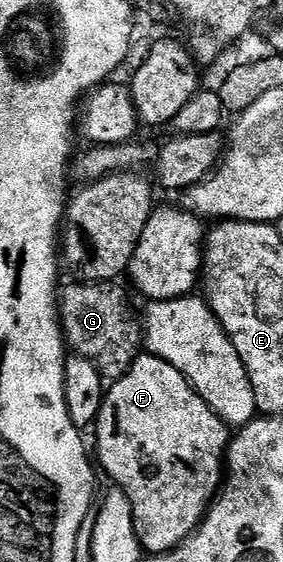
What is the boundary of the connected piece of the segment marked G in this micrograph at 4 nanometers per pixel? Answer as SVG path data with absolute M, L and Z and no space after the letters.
M75 283L59 290L58 320L64 335L67 348L75 356L90 359L100 368L101 377L109 382L122 379L137 357L142 353L142 325L139 320L132 318L132 309L124 298L124 289L120 283Z

